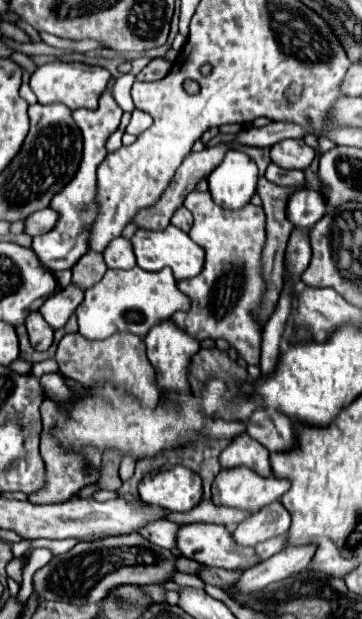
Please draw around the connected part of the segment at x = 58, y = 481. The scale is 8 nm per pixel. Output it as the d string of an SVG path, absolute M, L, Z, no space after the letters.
M44 435L40 439L40 455L46 465L46 475L44 475L46 479L44 479L44 487L40 491L34 491L32 495L28 495L30 503L64 503L72 495L76 495L82 487L86 487L98 479L100 461L102 461L100 451L90 449L90 451L82 451L82 453L64 453L56 447L54 441L50 441Z

